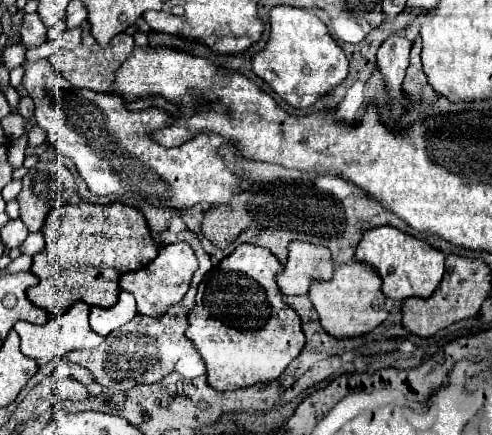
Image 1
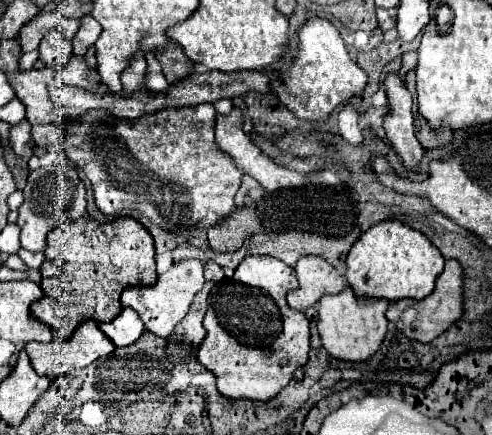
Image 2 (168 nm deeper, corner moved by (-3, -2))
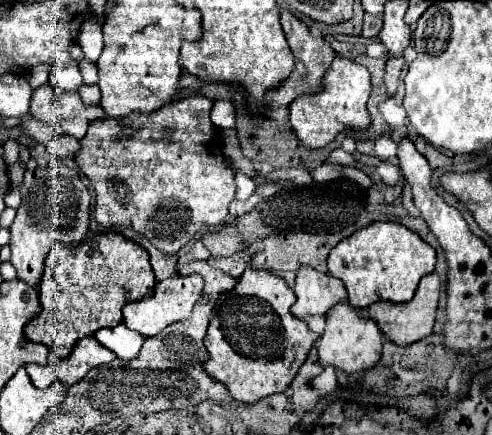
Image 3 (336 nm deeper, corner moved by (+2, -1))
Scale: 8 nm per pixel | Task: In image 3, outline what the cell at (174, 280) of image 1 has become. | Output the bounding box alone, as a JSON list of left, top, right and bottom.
[122,273,202,337]

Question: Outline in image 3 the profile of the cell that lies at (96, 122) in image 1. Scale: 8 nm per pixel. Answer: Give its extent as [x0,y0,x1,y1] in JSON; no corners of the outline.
[74,95,234,253]

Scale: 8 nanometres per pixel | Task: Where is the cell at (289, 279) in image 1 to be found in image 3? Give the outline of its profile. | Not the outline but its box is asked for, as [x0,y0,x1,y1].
[290,265,346,319]

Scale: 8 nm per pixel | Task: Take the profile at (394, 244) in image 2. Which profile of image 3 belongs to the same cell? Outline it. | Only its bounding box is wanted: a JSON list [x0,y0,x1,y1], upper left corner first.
[328,223,436,309]

